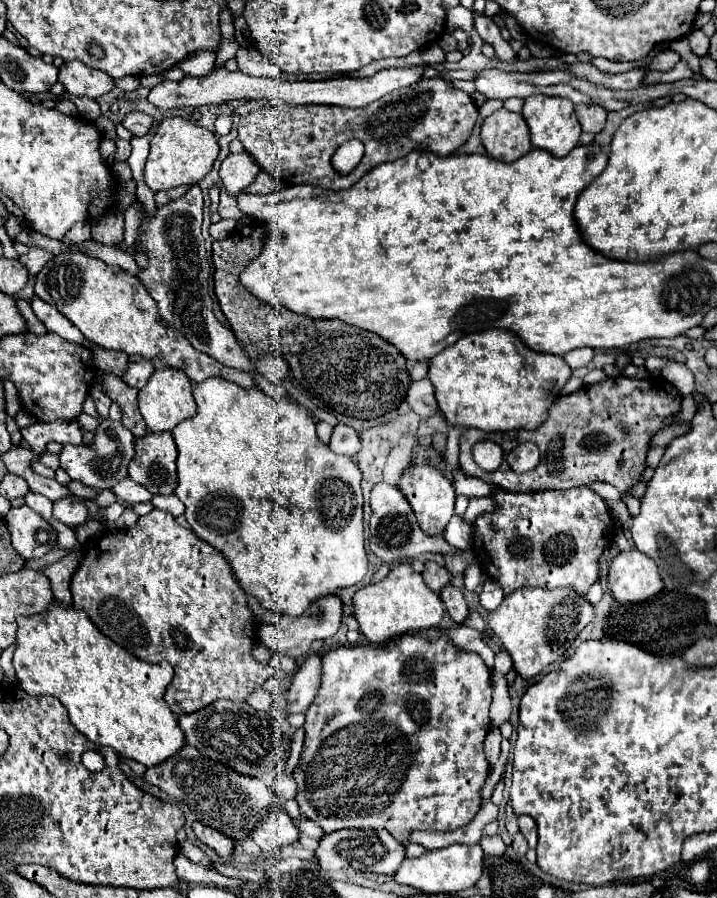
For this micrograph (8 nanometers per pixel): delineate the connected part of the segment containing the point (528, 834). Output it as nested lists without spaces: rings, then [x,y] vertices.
[[[519,816],[519,830],[521,830],[521,834],[527,838],[529,848],[535,848],[535,846],[537,846],[537,826],[535,826],[533,818]]]

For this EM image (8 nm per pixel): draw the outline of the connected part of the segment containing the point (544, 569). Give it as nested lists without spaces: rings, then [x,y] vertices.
[[[587,486],[571,488],[571,490],[545,490],[545,492],[499,492],[497,494],[497,510],[485,516],[479,516],[473,526],[475,538],[475,556],[481,560],[479,564],[485,572],[497,580],[505,594],[523,588],[523,586],[539,586],[539,588],[559,588],[573,586],[577,594],[587,594],[589,586],[599,578],[599,556],[605,546],[611,542],[615,534],[615,526],[611,524],[611,516],[605,500],[589,490]]]

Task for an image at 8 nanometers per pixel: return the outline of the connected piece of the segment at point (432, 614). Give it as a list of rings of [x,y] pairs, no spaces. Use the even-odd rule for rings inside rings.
[[[407,562],[391,566],[389,574],[381,582],[357,590],[353,596],[353,604],[355,604],[355,618],[359,622],[359,630],[365,634],[369,642],[375,644],[411,630],[439,626],[445,614],[439,594],[427,588],[421,574],[415,572]]]

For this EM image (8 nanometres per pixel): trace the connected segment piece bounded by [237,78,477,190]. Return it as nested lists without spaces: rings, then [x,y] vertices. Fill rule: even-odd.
[[[421,78],[413,86],[393,90],[391,94],[363,106],[285,106],[275,104],[249,112],[239,120],[239,140],[257,166],[283,184],[309,184],[327,190],[347,190],[371,168],[407,156],[411,150],[431,150],[437,156],[449,156],[463,146],[475,126],[477,106],[467,94],[455,90],[441,78]],[[357,138],[365,144],[361,162],[349,172],[339,174],[331,158],[345,142]]]

